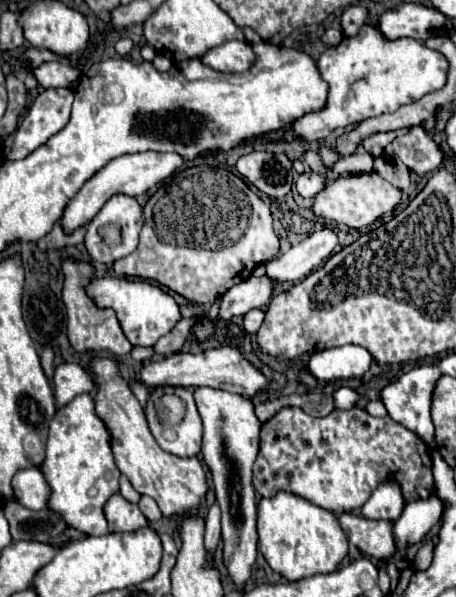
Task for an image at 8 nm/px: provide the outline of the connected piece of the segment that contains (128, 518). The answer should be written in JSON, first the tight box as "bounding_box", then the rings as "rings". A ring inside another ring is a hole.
{"bounding_box":[105,495,151,533],"rings":[[[113,495],[105,505],[105,517],[109,529],[113,533],[131,533],[143,527],[151,527],[145,515],[139,511],[137,505],[125,501],[121,495]]]}

